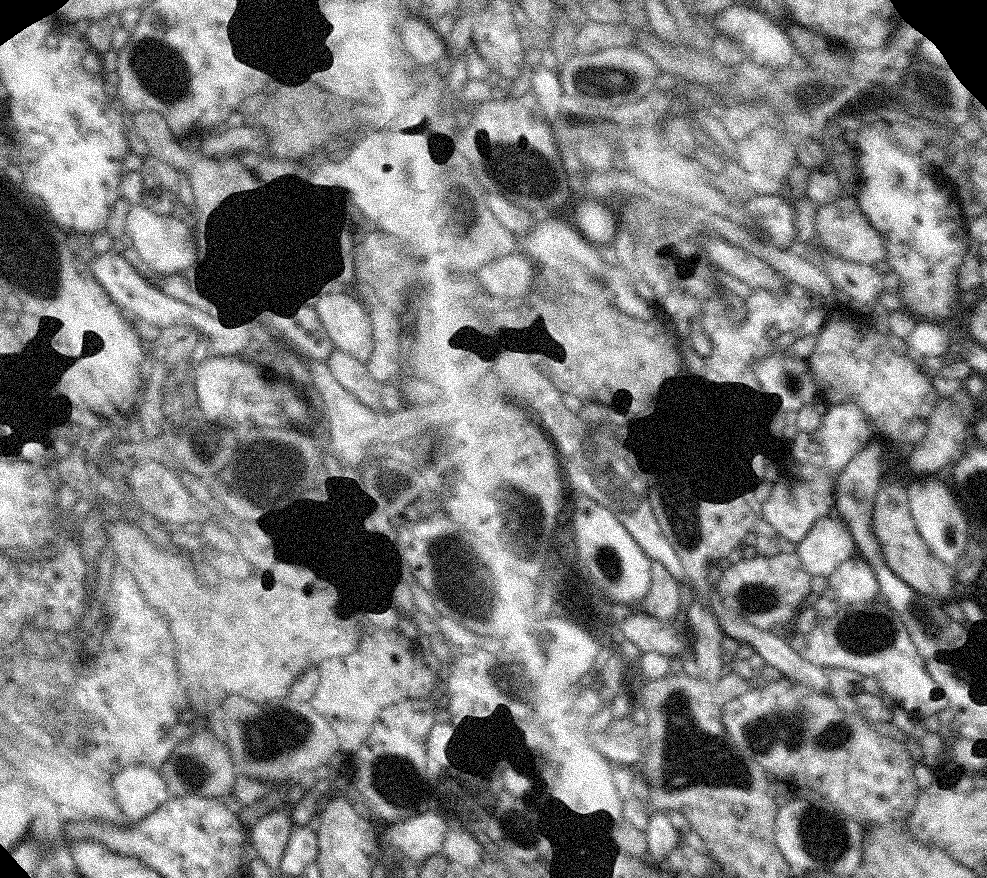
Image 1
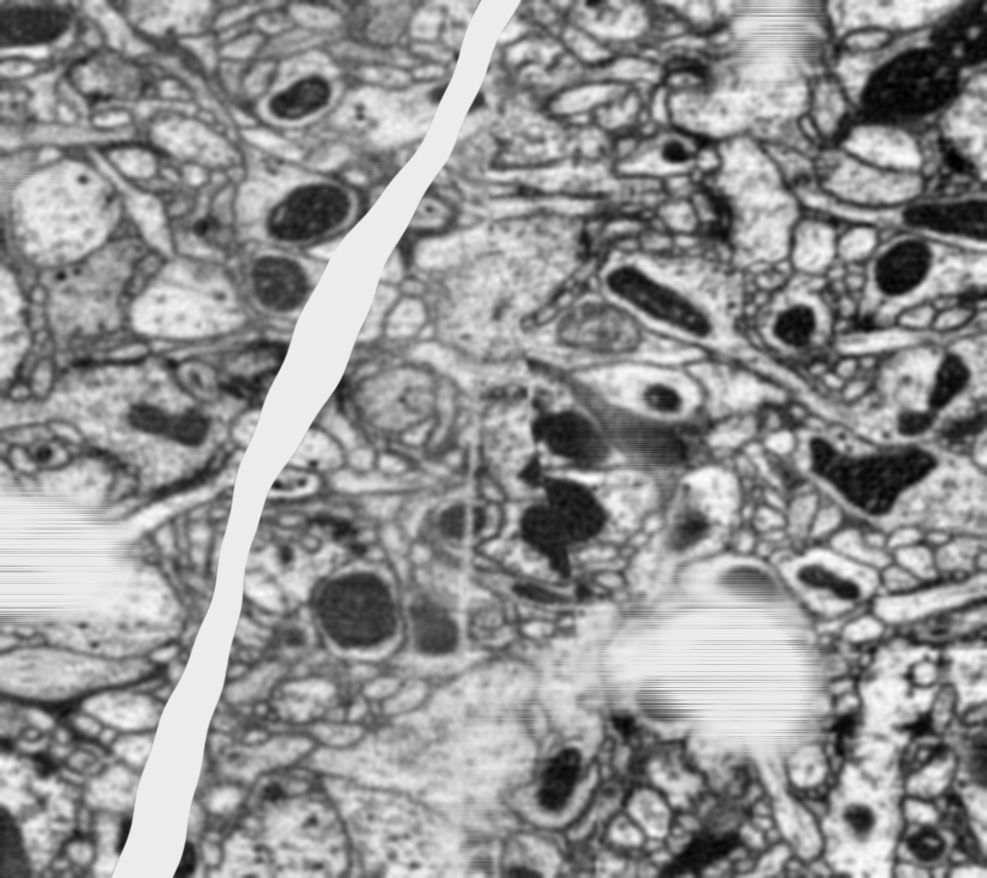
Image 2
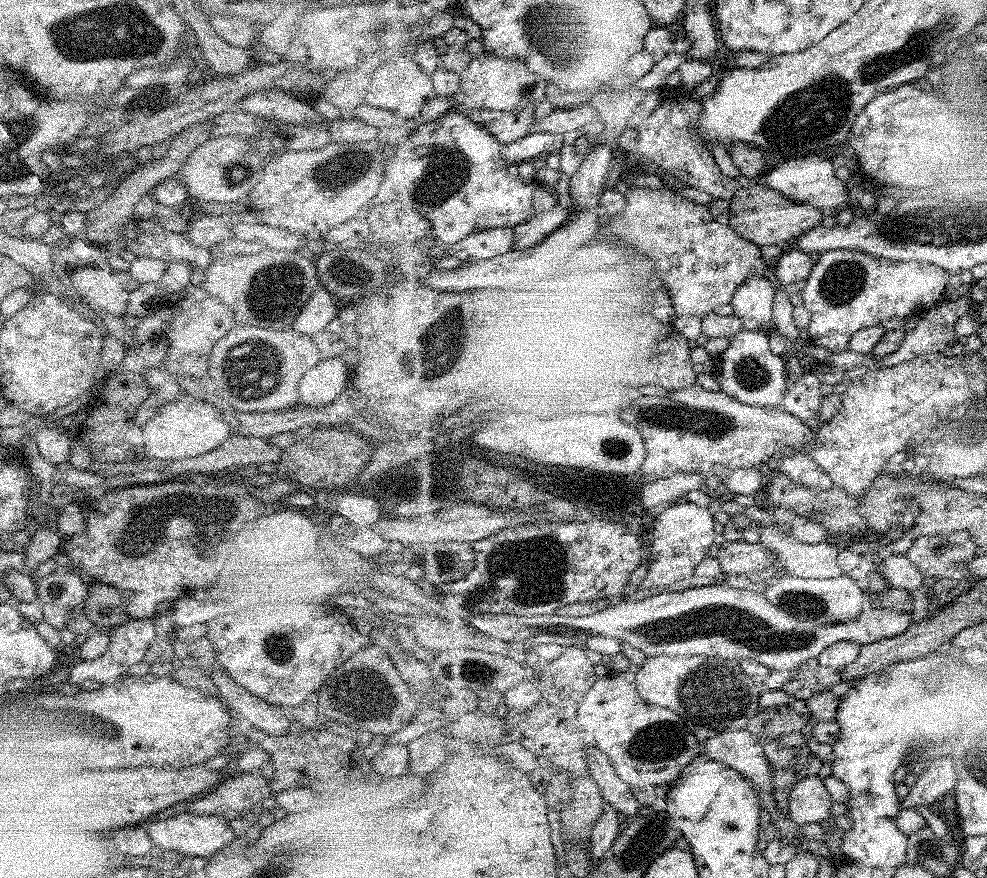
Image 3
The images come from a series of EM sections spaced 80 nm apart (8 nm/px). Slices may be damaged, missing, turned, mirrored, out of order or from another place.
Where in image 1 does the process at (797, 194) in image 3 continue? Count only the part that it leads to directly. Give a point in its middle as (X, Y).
(941, 525)

